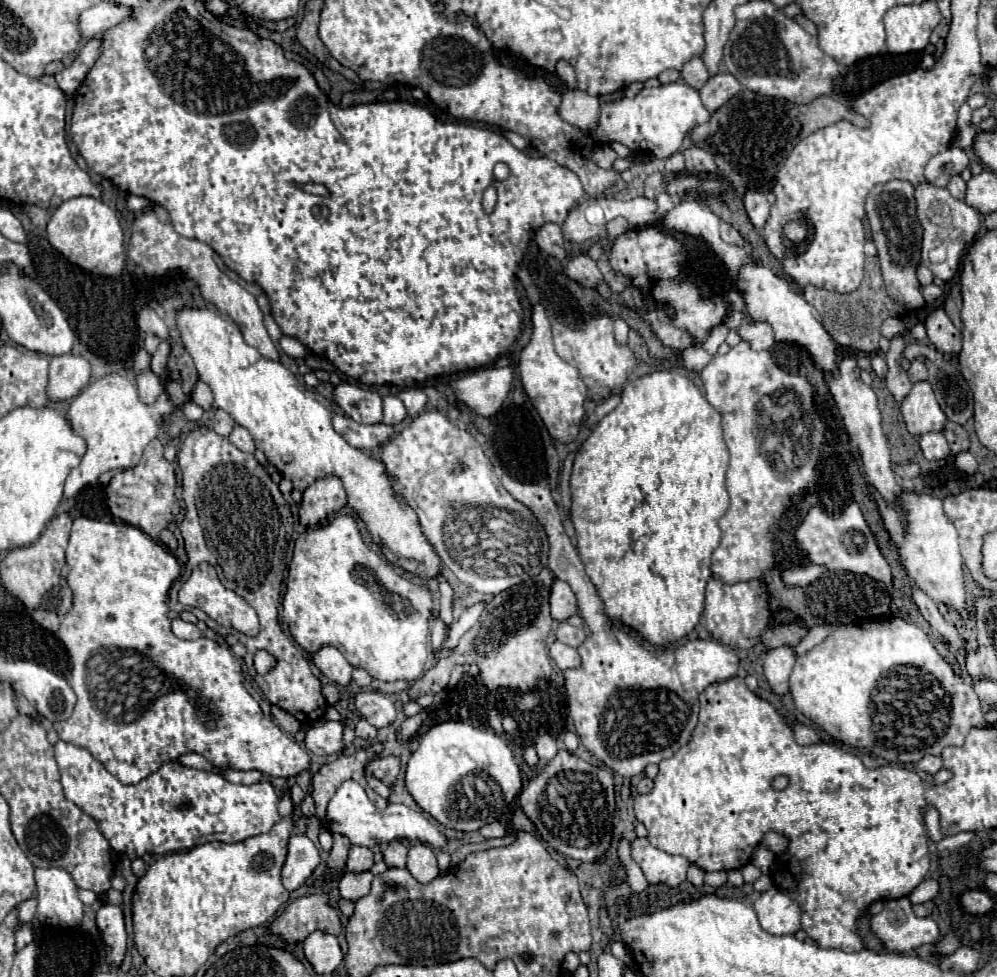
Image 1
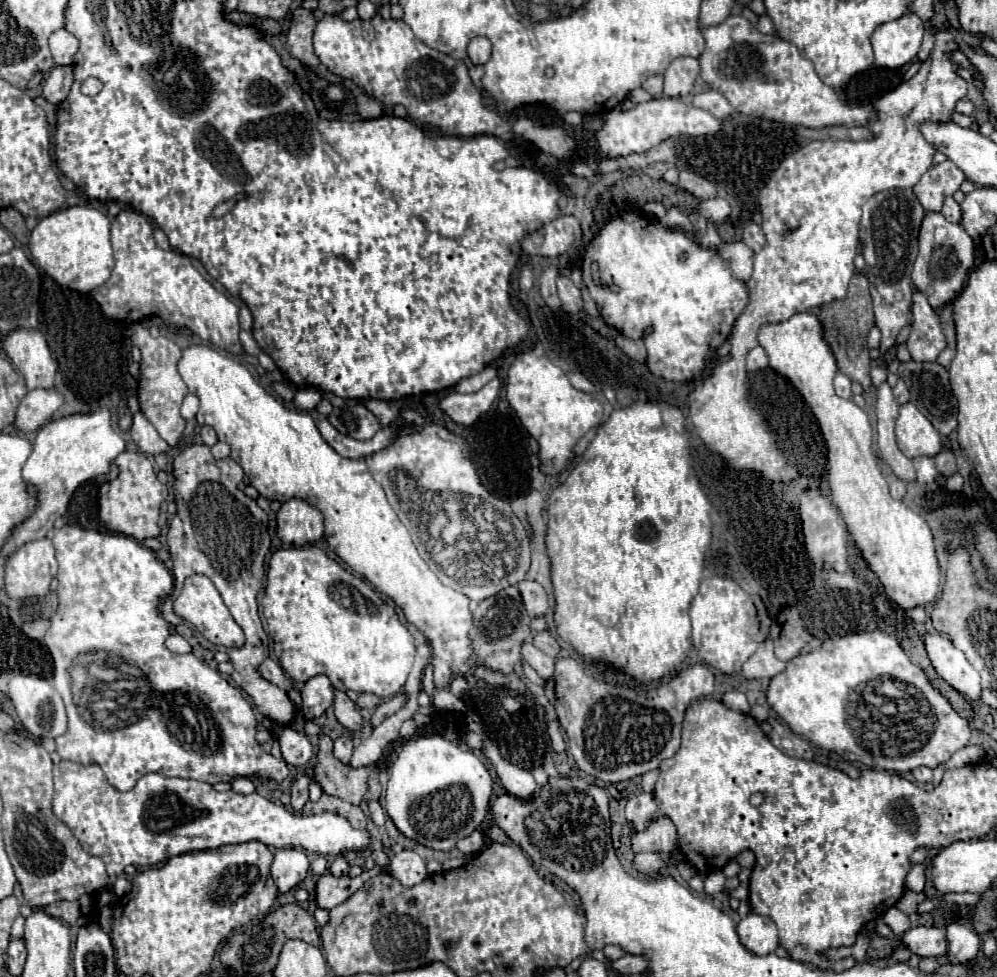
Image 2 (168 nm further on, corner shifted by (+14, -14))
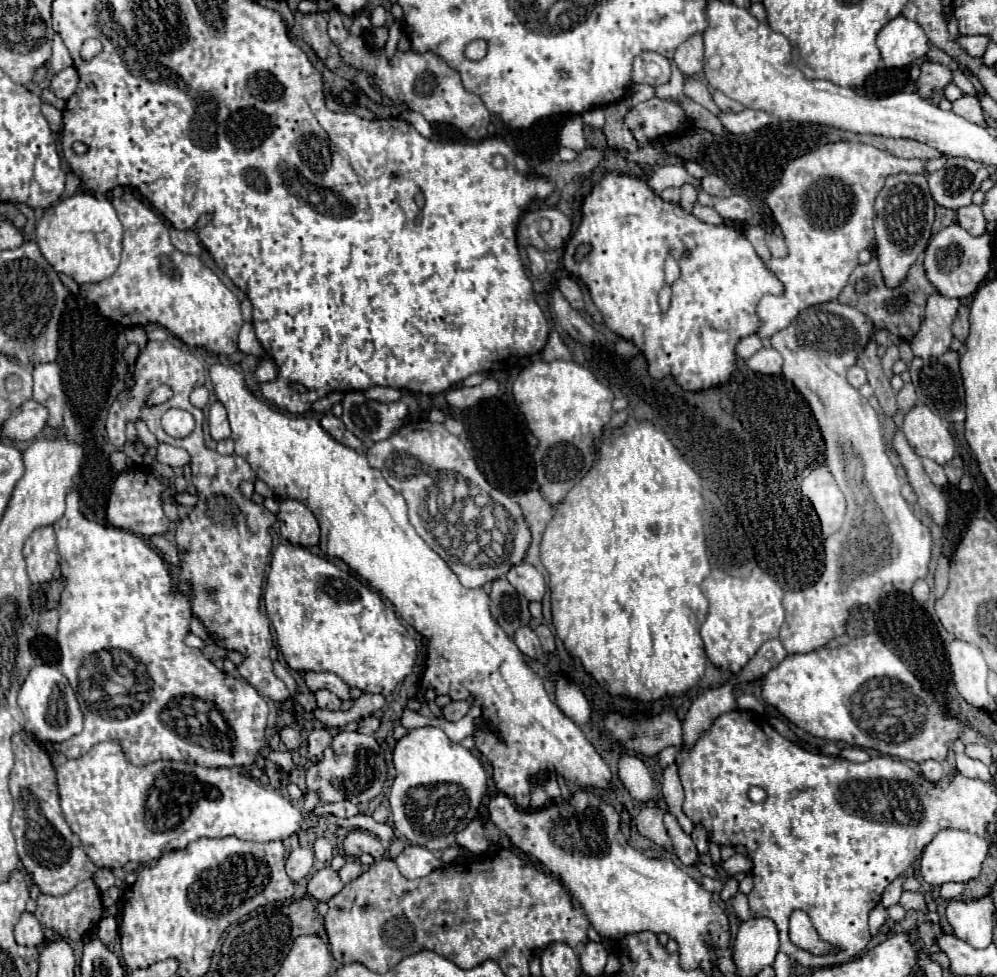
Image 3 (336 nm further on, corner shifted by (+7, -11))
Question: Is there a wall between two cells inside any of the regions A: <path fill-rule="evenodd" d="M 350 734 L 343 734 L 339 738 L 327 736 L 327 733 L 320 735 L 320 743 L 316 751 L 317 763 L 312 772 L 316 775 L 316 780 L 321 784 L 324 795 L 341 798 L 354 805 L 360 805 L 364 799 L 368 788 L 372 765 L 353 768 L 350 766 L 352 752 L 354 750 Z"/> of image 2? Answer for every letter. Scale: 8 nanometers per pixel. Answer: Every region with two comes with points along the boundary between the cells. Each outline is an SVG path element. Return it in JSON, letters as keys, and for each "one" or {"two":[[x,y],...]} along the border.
{"A":{"two":[[334,738],[333,754],[349,765]]}}

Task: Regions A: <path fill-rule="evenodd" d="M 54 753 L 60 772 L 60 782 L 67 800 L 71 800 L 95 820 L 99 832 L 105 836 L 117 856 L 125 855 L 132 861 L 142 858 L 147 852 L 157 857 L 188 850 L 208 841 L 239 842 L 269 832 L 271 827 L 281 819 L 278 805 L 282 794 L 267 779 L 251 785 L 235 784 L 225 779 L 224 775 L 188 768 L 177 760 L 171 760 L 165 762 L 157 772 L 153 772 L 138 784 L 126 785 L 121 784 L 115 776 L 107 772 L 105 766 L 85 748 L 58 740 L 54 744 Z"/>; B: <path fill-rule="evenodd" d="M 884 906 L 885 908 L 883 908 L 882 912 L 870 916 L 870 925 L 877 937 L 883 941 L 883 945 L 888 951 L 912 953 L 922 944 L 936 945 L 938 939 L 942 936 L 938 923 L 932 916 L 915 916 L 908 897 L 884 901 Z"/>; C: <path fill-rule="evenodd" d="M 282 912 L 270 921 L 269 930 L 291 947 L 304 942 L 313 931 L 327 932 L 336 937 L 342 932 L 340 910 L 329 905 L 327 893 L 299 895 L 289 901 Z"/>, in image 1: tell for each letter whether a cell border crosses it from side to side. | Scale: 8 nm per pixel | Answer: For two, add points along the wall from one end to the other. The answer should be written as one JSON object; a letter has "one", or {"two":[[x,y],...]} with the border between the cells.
{"A":"one","B":"one","C":"one"}

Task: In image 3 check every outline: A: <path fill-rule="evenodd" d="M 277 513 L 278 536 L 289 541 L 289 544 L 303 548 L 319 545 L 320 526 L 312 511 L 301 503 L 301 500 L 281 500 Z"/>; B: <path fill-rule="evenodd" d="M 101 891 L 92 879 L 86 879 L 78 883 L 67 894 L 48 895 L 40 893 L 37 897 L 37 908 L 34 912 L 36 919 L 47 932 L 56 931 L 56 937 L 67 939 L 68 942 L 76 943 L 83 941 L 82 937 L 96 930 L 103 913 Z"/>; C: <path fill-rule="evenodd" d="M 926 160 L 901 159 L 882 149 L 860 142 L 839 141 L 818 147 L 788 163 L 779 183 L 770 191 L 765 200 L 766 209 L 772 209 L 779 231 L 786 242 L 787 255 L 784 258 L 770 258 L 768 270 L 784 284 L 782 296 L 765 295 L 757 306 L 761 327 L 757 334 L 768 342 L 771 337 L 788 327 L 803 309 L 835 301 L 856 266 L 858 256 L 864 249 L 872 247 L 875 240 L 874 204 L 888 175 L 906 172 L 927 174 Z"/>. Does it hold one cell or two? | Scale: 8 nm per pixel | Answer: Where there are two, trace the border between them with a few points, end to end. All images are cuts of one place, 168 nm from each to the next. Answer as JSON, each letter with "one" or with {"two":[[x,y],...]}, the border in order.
{"A":"one","B":"one","C":"one"}

